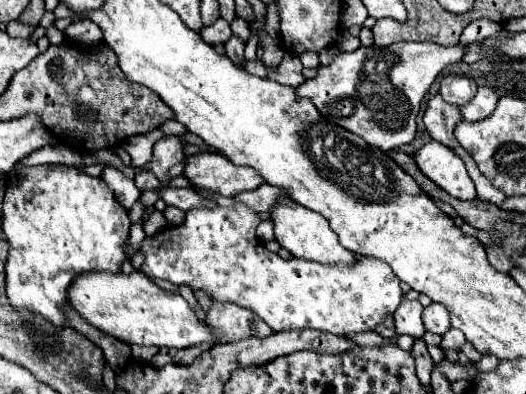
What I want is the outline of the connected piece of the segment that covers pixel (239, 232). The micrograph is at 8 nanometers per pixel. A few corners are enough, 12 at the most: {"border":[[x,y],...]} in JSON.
{"border":[[193,209],[141,273],[273,331],[373,331],[401,303],[375,257],[281,259],[257,213]]}

